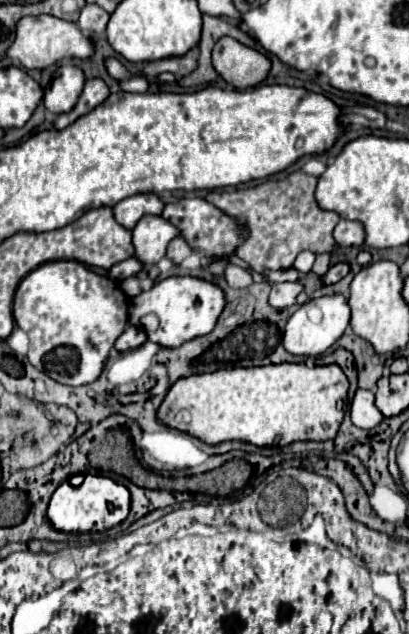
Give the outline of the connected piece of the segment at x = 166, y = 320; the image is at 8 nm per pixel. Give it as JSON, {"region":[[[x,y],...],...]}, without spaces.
{"region":[[[168,277],[158,281],[152,289],[142,291],[130,299],[128,317],[132,325],[138,325],[140,317],[146,313],[156,313],[160,317],[160,327],[148,333],[148,339],[162,347],[180,347],[182,343],[208,335],[214,327],[222,309],[226,307],[226,293],[206,279],[198,277]]]}

